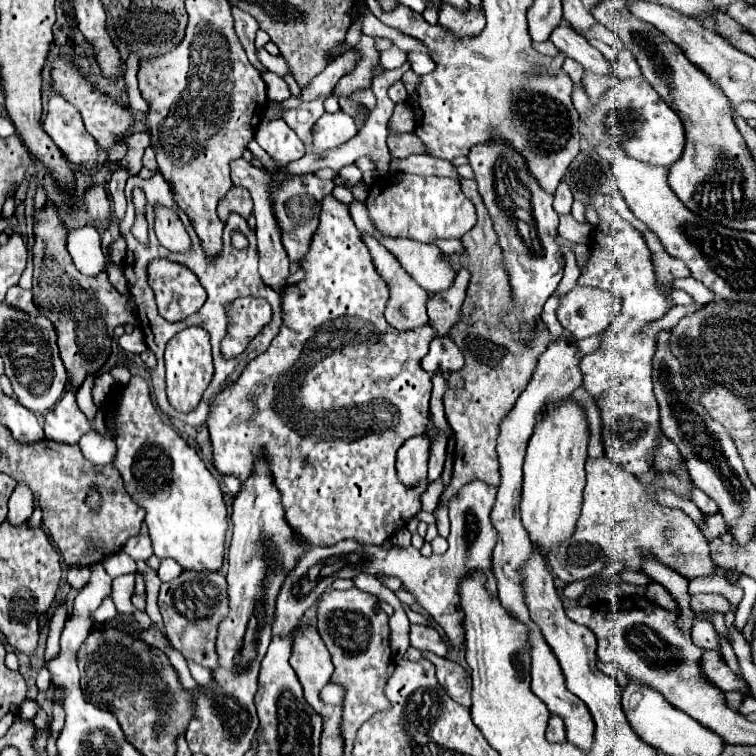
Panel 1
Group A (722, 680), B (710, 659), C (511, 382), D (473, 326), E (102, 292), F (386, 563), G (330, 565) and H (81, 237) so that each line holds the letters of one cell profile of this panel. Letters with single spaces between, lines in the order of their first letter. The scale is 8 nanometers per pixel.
A B
C D
E
F G
H

